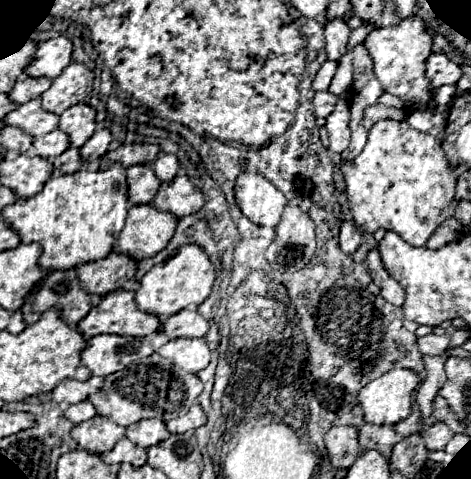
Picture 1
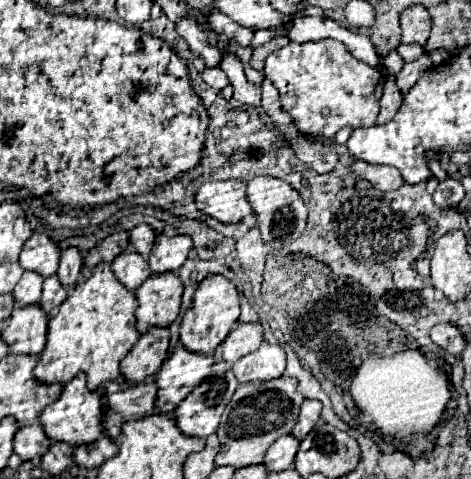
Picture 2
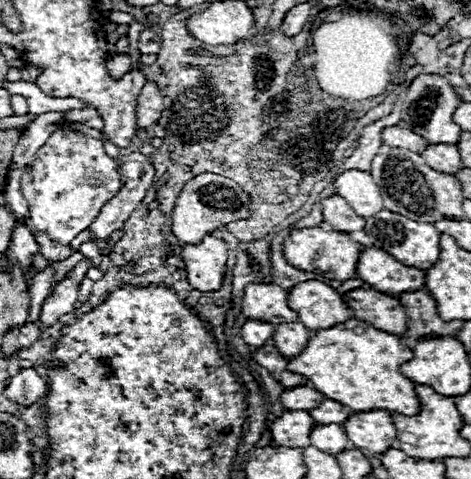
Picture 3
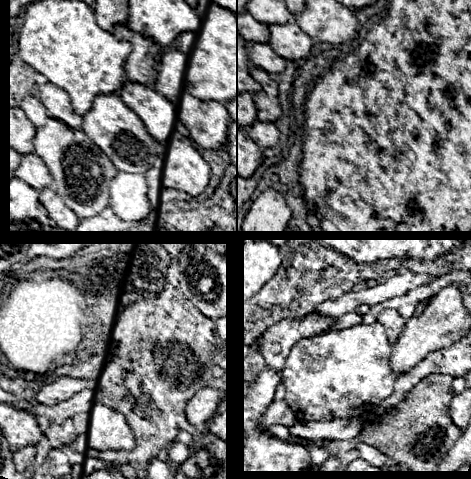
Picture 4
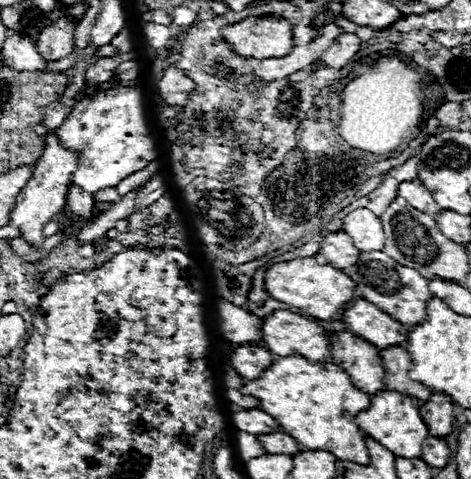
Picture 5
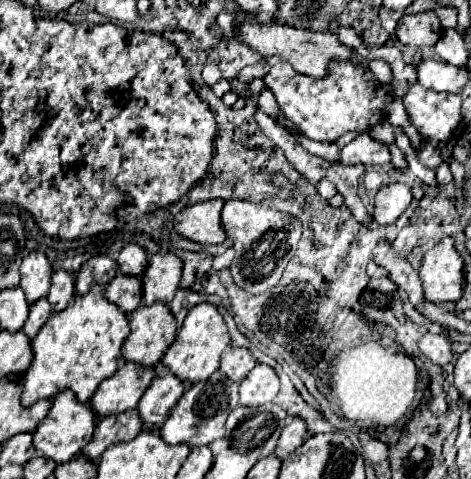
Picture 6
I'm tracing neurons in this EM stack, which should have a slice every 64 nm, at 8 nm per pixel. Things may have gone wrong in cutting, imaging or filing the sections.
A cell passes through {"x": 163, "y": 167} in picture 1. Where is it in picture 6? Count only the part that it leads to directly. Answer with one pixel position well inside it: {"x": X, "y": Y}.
{"x": 133, "y": 260}

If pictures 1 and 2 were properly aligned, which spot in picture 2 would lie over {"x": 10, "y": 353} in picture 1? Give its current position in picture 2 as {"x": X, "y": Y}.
{"x": 128, "y": 471}

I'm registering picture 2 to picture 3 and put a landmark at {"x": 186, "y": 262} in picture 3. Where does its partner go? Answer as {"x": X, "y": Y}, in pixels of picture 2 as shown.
{"x": 223, "y": 187}

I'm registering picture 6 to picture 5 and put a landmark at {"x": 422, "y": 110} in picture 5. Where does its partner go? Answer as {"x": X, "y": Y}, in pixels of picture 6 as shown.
{"x": 382, "y": 428}

